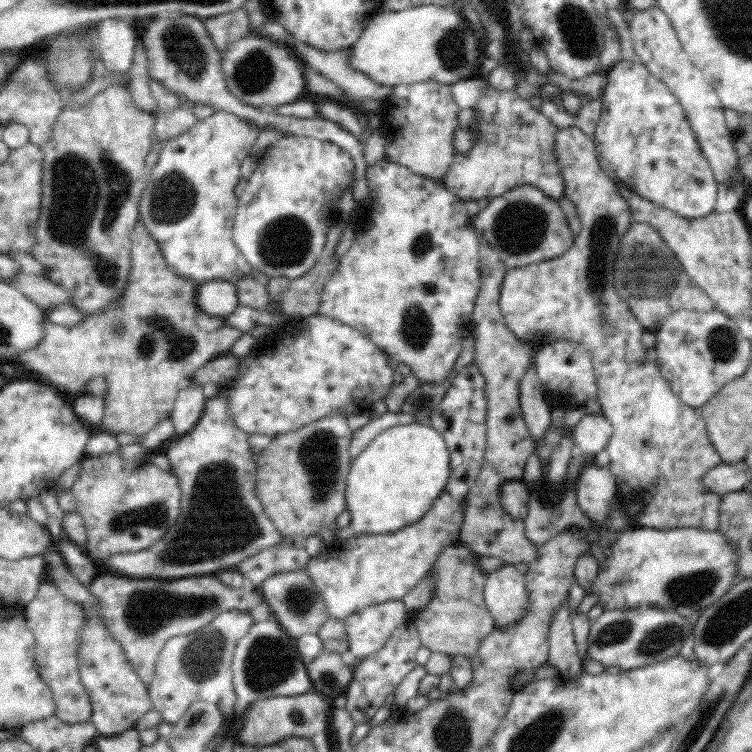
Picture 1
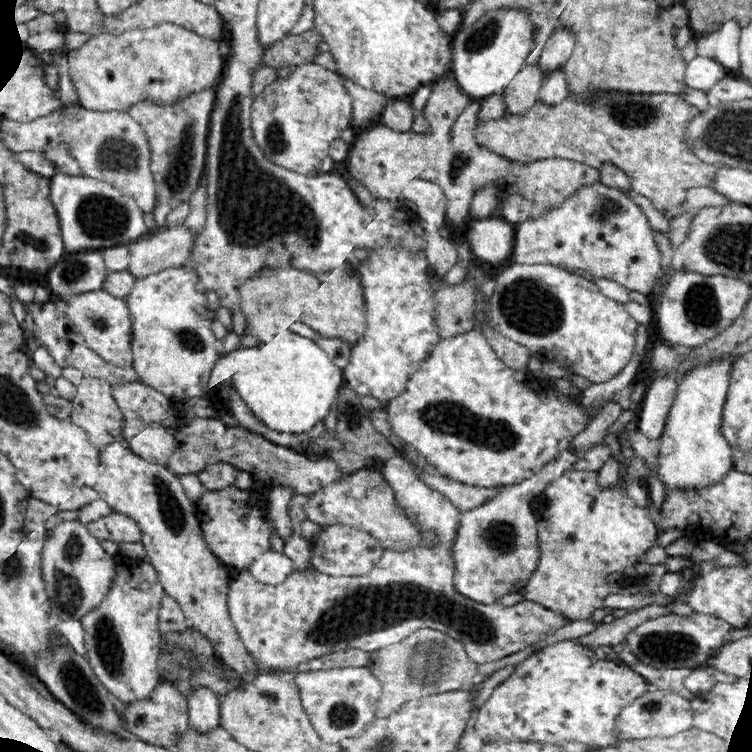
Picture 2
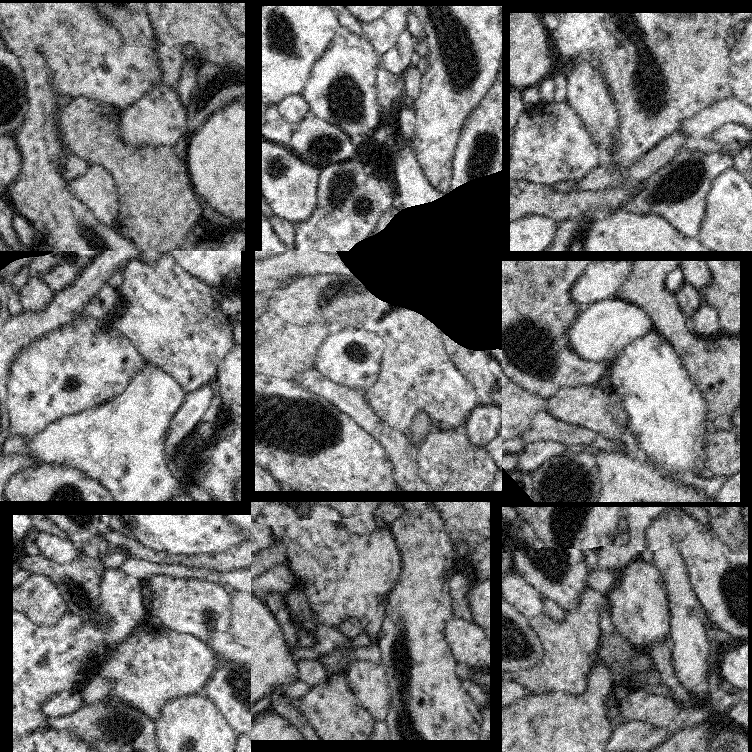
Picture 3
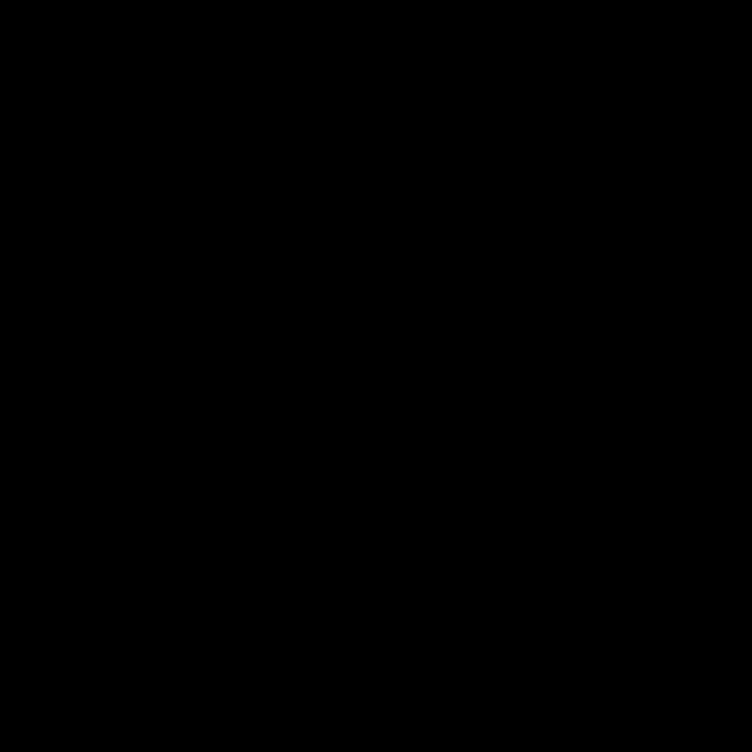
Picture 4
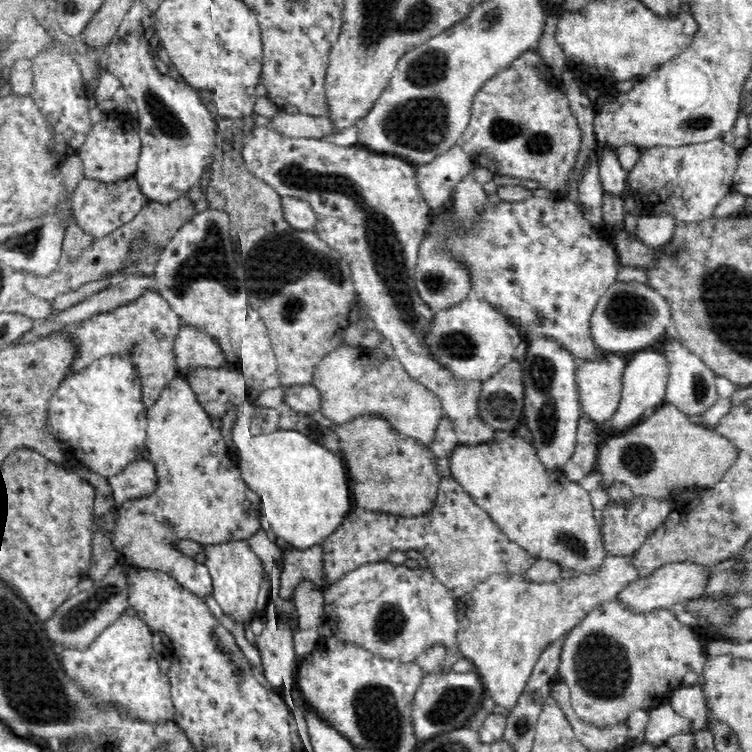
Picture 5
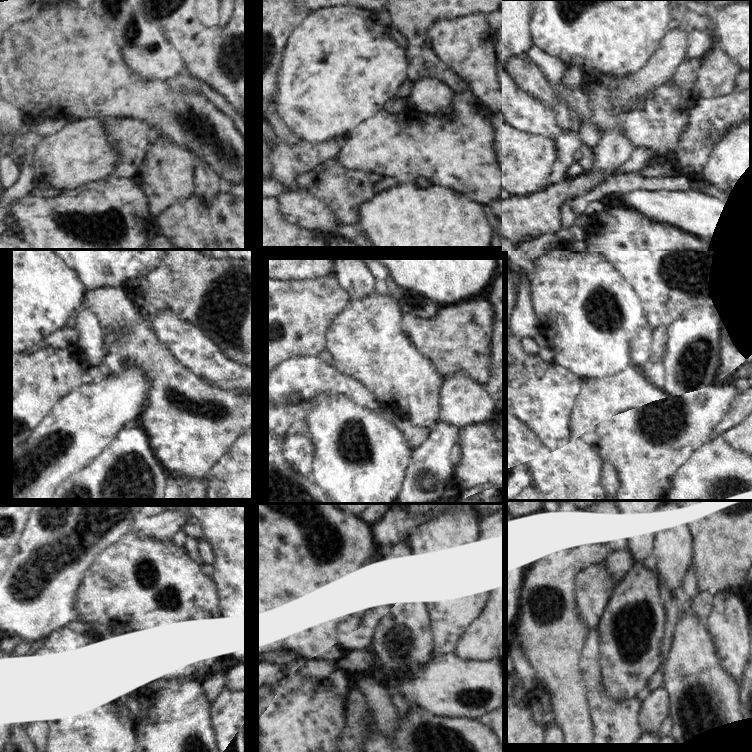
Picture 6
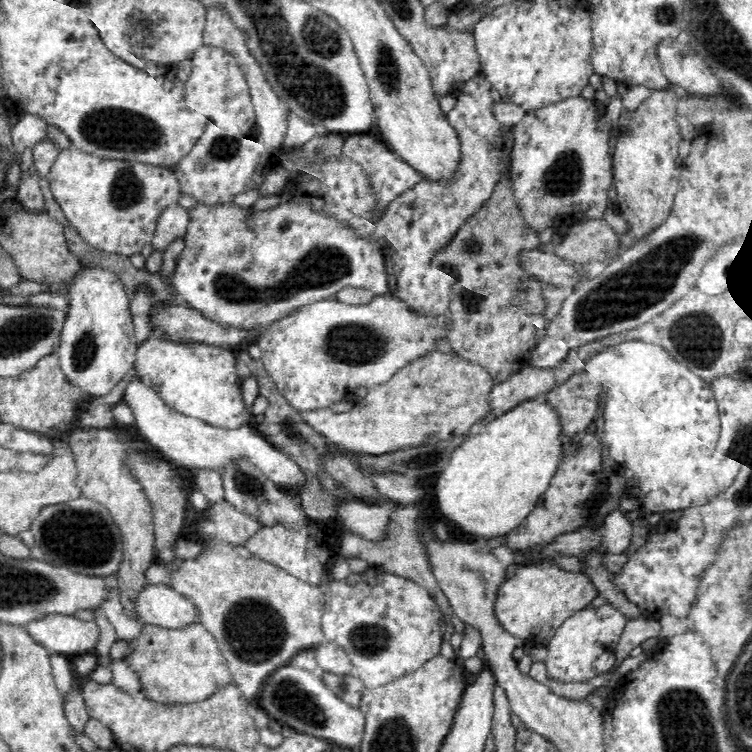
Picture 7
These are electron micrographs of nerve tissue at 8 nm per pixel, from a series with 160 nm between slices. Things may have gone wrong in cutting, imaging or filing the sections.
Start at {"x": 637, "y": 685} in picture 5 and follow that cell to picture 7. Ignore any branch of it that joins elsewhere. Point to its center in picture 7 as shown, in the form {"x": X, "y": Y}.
{"x": 176, "y": 666}

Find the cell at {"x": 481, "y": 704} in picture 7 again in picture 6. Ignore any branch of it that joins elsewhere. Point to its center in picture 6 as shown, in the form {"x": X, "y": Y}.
{"x": 703, "y": 213}

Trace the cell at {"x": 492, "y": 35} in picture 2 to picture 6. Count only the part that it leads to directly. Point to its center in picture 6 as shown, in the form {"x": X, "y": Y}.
{"x": 497, "y": 622}

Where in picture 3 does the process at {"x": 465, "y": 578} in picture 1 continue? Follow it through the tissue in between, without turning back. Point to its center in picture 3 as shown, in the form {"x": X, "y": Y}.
{"x": 383, "y": 33}

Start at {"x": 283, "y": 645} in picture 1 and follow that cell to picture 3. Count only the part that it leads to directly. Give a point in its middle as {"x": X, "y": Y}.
{"x": 288, "y": 183}

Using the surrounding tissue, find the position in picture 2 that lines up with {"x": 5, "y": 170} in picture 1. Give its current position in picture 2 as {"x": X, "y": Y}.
{"x": 670, "y": 47}

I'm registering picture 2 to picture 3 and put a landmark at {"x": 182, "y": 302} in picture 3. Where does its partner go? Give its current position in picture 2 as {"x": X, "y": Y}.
{"x": 711, "y": 536}

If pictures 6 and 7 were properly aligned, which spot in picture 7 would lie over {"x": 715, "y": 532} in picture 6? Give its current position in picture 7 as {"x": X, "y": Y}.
{"x": 138, "y": 642}

